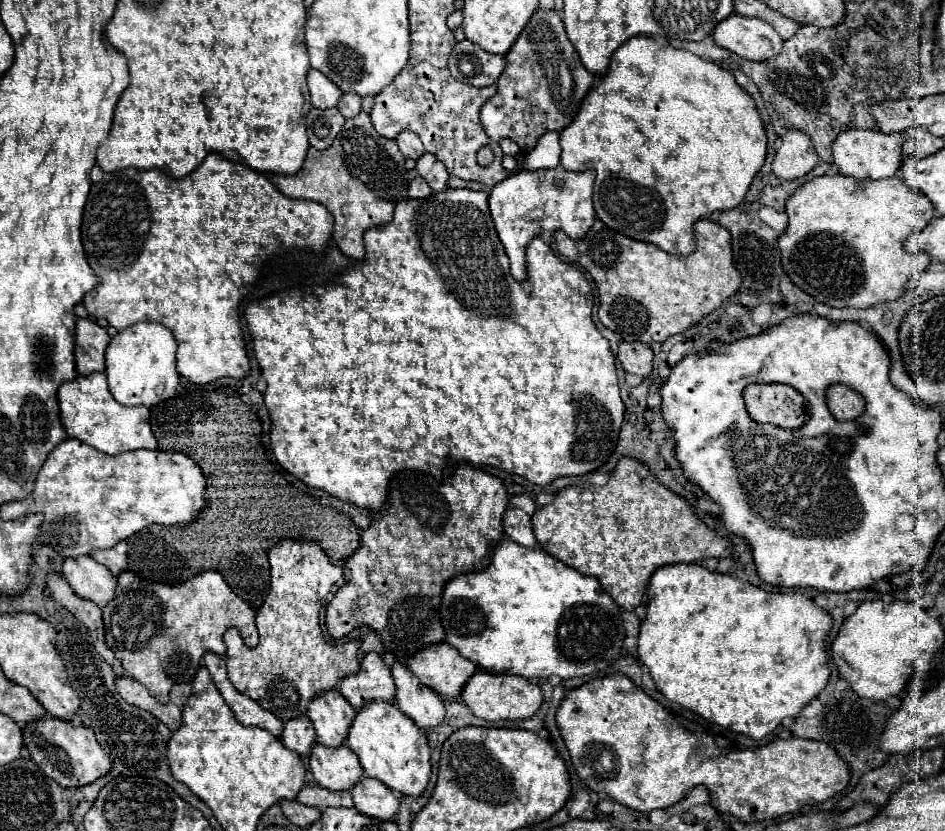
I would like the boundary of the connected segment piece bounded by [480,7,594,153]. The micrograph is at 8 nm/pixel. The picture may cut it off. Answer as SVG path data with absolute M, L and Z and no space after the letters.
M538 7L534 11L534 15L530 17L530 21L526 23L526 27L522 29L522 33L518 35L518 39L514 41L514 45L510 47L510 51L504 55L504 61L506 61L506 67L504 67L500 79L496 81L498 91L494 97L490 97L482 105L480 121L482 121L484 131L494 141L500 141L504 137L516 139L520 149L526 153L536 145L540 135L544 135L546 131L562 131L576 117L580 101L584 99L588 89L594 85L594 75L582 65L576 49L568 41L566 33L564 33L562 17L558 15L556 9Z

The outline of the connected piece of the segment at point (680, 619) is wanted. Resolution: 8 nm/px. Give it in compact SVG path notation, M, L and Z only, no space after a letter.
M678 563L656 569L646 595L646 617L638 635L638 659L648 667L656 689L666 699L720 727L762 739L784 717L796 717L828 683L826 633L832 627L832 617L802 593L768 593L696 563Z

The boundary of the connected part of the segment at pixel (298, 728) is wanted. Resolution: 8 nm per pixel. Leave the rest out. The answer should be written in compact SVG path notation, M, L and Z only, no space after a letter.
M296 717L296 719L286 721L280 741L292 751L296 751L300 755L308 755L310 747L316 741L316 733L314 733L312 721L308 717Z

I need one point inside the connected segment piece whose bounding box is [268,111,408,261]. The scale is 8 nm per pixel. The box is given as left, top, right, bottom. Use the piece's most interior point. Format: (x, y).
(361, 176)

